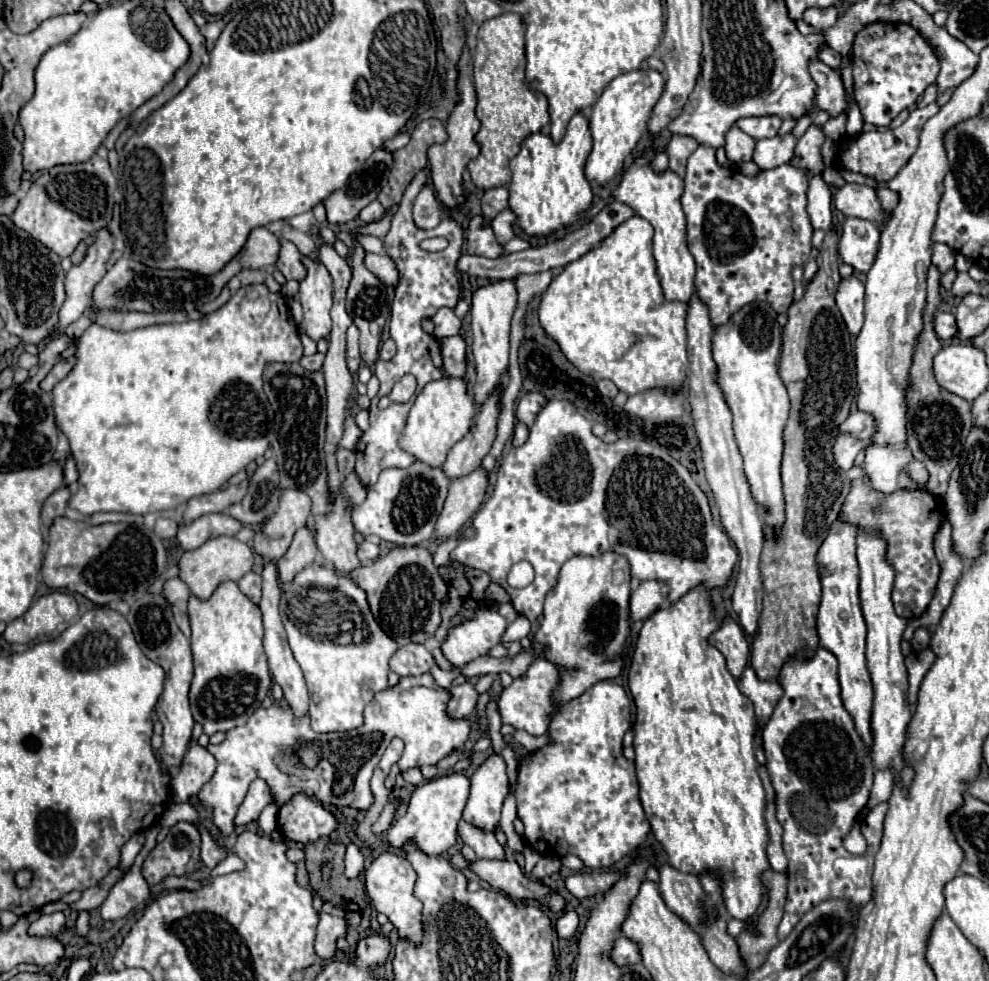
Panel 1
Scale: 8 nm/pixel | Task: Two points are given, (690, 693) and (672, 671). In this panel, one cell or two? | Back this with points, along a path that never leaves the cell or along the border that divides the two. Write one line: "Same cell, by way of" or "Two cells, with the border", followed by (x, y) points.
Same cell, by way of (676, 687)

